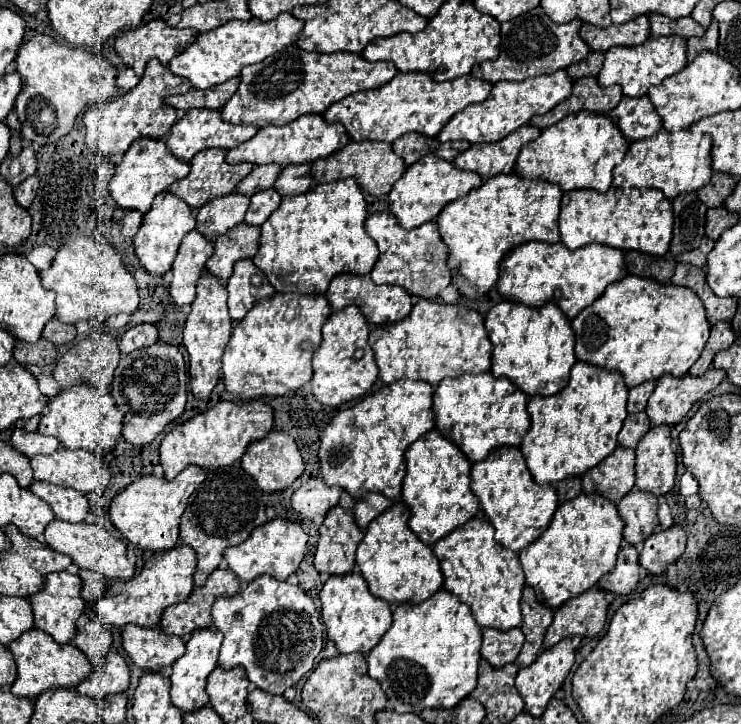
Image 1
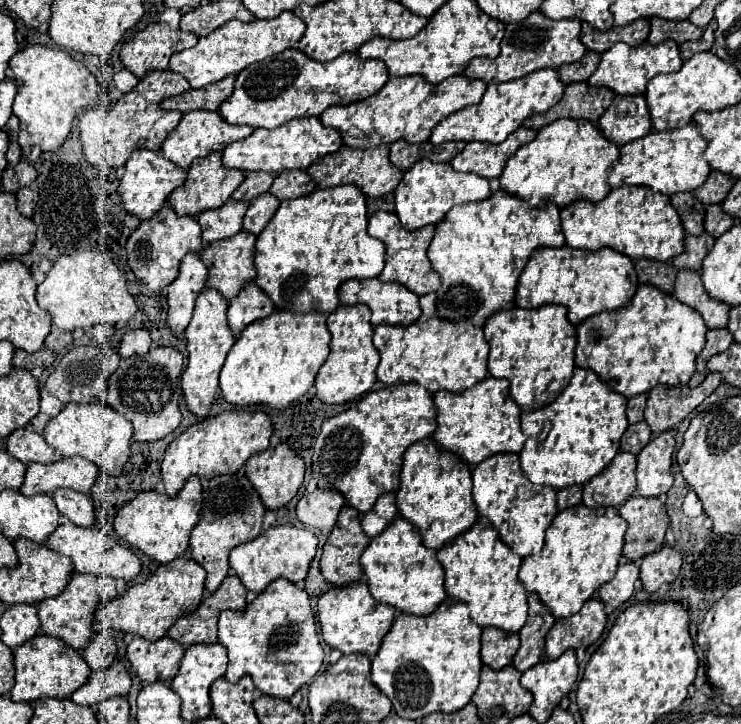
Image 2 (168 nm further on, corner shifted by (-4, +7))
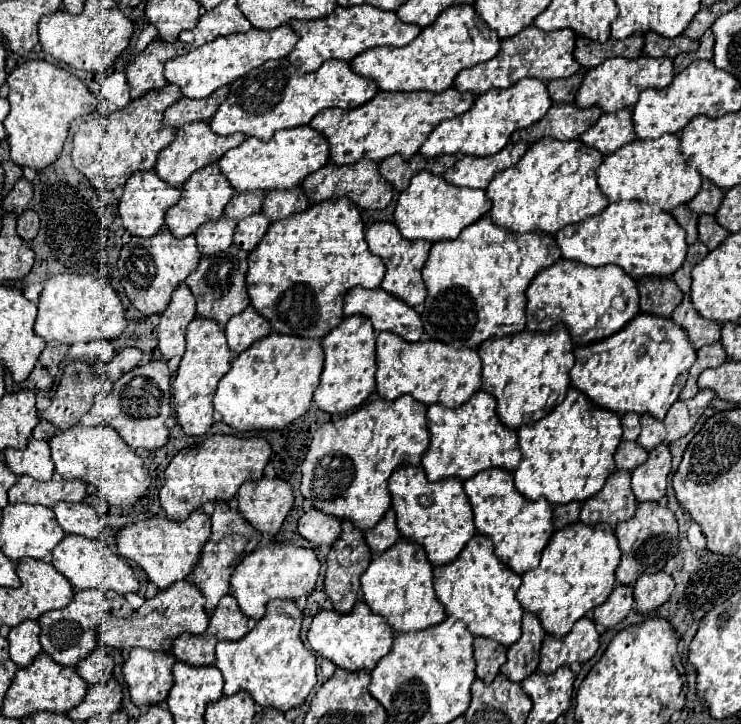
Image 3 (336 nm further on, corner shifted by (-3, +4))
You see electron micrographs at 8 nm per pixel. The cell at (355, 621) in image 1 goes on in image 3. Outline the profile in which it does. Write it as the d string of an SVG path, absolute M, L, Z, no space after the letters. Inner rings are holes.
M360 601L356 603L354 611L348 615L338 615L336 611L318 613L312 621L312 627L306 639L310 643L310 649L316 655L332 661L336 667L350 673L356 673L356 671L370 673L378 665L378 661L390 651L394 633L390 631L388 623L380 619L380 615L368 611L368 607Z

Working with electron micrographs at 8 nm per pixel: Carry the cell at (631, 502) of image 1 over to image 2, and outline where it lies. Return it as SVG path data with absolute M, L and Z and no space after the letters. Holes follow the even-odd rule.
M631 496L619 506L619 514L627 522L623 546L623 556L627 560L639 562L643 556L663 546L669 518L659 498Z

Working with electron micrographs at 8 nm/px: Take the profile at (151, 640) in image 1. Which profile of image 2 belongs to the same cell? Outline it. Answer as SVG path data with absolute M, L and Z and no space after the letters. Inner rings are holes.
M133 636L127 644L127 658L145 684L171 680L177 674L181 656L185 656L185 648L169 636L161 640L141 640L141 636Z

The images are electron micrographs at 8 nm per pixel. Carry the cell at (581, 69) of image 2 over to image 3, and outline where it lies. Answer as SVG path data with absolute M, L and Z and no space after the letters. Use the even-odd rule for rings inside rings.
M584 71L568 77L568 79L552 79L546 83L548 87L548 93L550 93L550 99L552 103L572 103L574 101L574 95L582 83L582 77L584 77Z

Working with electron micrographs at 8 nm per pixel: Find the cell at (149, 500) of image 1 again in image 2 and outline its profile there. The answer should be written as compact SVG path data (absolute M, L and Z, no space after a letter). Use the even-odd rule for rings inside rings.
M189 476L189 480L185 480L185 486L177 496L167 496L157 490L139 492L131 502L125 502L119 508L113 528L121 540L129 542L133 548L139 548L151 560L159 564L171 562L177 556L181 556L189 546L189 534L199 520L197 514L201 508L201 490L201 478Z

